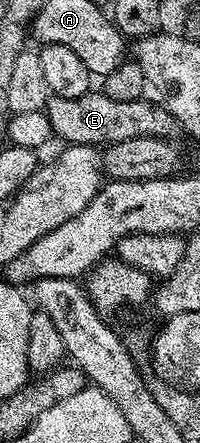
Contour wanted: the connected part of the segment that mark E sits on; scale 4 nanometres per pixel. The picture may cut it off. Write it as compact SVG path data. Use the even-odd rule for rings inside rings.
M90 91L79 95L79 99L63 99L62 97L50 96L49 101L45 104L43 112L47 115L47 119L51 123L53 128L53 137L59 139L62 137L62 142L68 143L70 145L92 145L94 147L104 147L106 145L111 145L115 141L122 141L123 139L135 139L136 137L169 137L172 134L172 129L175 129L175 122L173 117L166 111L164 105L160 103L154 103L152 105L149 99L142 99L139 101L132 101L131 103L119 103L119 99L111 99L103 91Z

